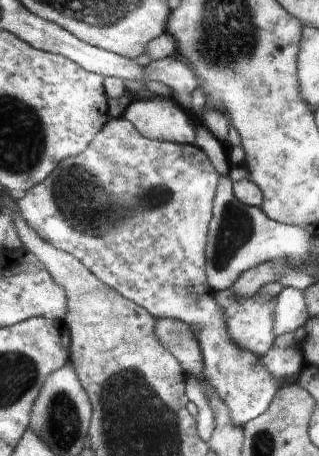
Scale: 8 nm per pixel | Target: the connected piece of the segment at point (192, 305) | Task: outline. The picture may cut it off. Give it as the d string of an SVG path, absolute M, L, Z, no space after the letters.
M124 117L110 118L104 126L104 129L96 136L92 145L79 156L74 156L64 160L54 170L54 173L42 182L39 186L32 188L29 192L18 195L16 202L19 209L27 222L39 231L42 237L46 238L50 243L53 243L57 248L67 251L77 258L80 258L95 274L104 280L108 287L113 287L120 295L131 299L134 303L142 306L148 313L156 318L168 318L173 320L183 321L185 324L193 326L197 330L197 338L202 344L203 360L206 375L209 377L211 384L219 392L219 396L227 403L230 408L232 421L239 426L244 427L252 419L258 418L260 414L268 409L271 405L272 398L275 397L279 389L284 384L298 383L300 373L286 378L279 382L275 376L268 371L267 365L263 362L263 356L254 355L248 349L237 346L233 340L232 334L228 329L227 316L224 313L224 308L220 305L216 297L217 292L212 289L207 282L205 274L205 247L207 242L209 221L213 208L214 193L216 185L218 185L218 172L214 169L210 159L206 157L206 153L202 149L198 149L194 144L177 144L174 142L161 142L144 137L135 127L131 120L126 120Z

